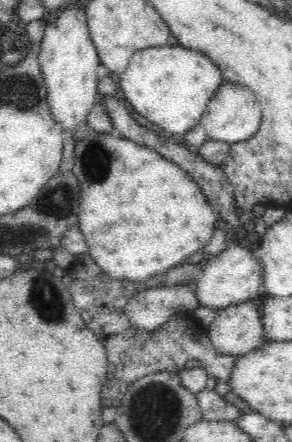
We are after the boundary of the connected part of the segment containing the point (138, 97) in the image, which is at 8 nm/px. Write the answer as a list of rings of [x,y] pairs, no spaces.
[[[168,44],[135,52],[118,78],[134,111],[161,128],[166,137],[178,140],[200,124],[209,100],[224,82],[220,69],[206,55]]]

